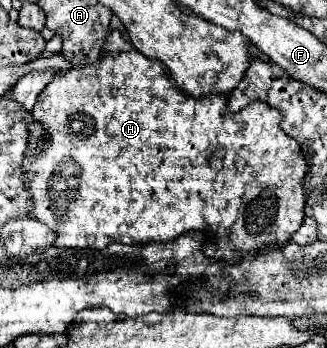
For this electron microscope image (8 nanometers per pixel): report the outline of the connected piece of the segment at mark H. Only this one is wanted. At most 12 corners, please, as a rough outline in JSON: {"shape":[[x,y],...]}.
{"shape":[[118,29],[38,95],[24,157],[56,247],[304,221],[276,107],[194,99]]}

